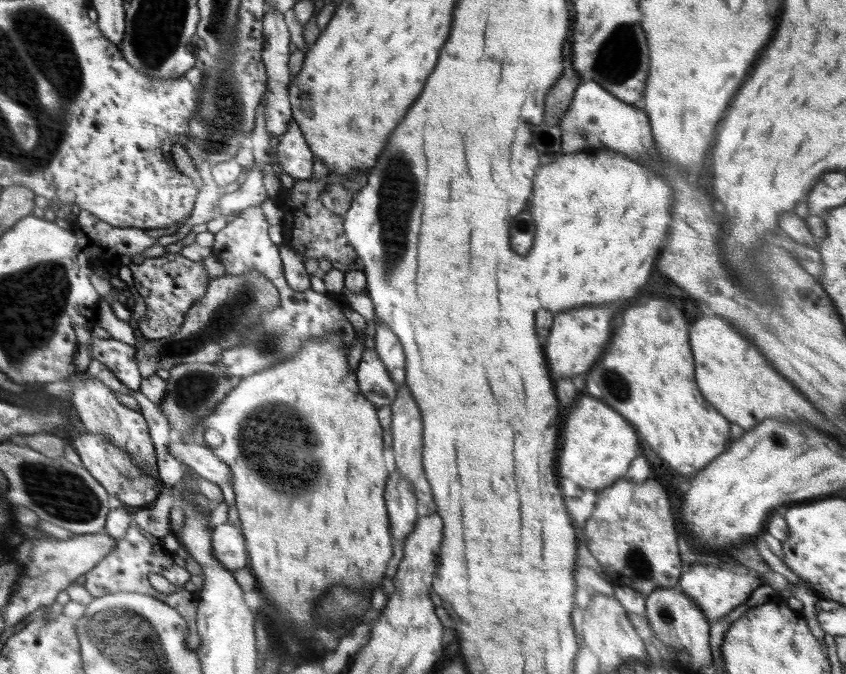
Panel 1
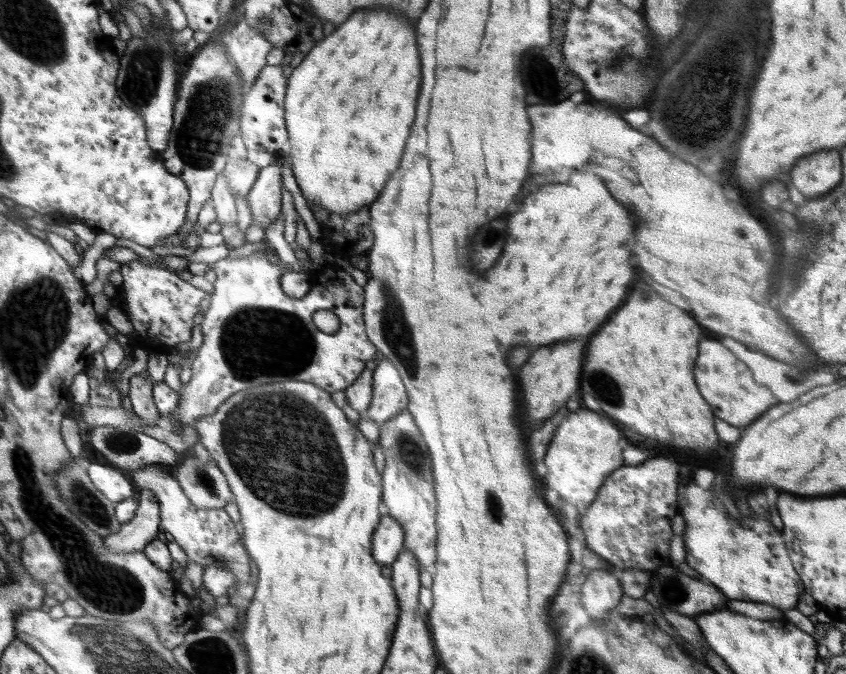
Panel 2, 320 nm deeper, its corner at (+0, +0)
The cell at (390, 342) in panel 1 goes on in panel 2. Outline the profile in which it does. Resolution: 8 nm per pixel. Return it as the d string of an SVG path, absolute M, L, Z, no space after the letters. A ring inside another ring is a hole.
M387 358L373 370L372 398L365 416L374 422L385 423L393 416L407 410L409 396L400 373Z

